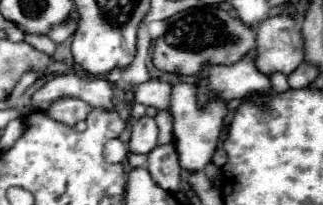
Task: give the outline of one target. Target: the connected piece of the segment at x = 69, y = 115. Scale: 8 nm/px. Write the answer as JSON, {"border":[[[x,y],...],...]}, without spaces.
{"border":[[[63,97],[57,99],[51,107],[49,107],[49,115],[65,125],[75,125],[79,121],[83,121],[91,111],[91,105],[87,105],[81,99],[71,99],[71,97]]]}

